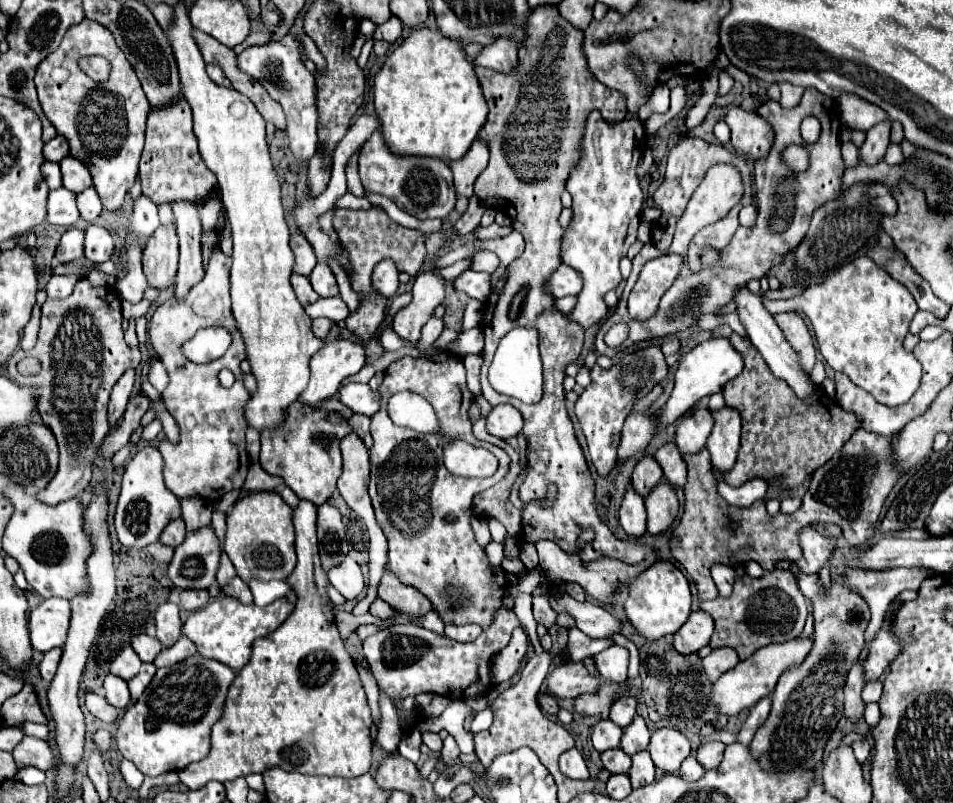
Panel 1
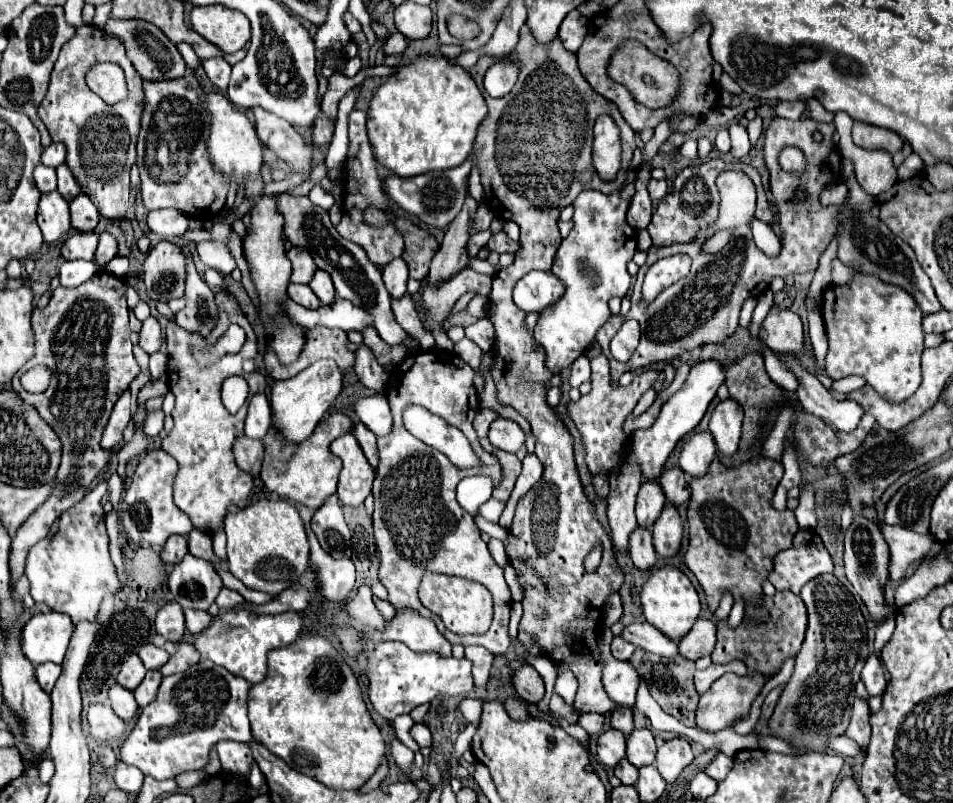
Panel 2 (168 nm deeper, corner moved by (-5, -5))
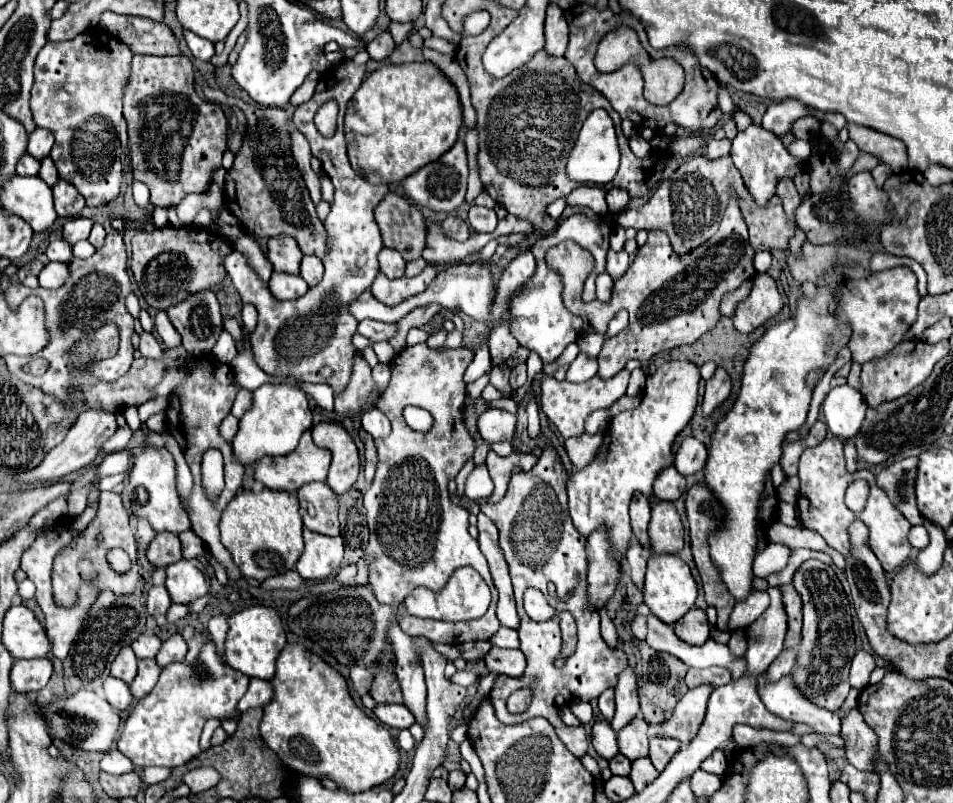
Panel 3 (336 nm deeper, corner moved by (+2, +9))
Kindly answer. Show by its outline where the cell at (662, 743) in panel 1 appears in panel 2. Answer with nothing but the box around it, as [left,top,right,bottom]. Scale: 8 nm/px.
[657,738,693,784]

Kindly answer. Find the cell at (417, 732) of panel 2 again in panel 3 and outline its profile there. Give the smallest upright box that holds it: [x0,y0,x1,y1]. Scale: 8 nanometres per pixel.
[374,704,416,730]

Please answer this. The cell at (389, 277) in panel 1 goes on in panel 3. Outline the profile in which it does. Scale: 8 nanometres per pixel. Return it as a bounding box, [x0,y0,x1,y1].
[378,248,406,278]

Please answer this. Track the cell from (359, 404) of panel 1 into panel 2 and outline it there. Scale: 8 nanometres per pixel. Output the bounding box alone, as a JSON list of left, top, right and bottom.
[355,394,391,436]

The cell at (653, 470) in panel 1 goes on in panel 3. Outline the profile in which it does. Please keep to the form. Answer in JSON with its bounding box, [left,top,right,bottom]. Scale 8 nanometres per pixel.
[630,492,650,546]

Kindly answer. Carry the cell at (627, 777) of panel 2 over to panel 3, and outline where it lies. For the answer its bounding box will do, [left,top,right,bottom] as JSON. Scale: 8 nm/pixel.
[610,754,630,776]

